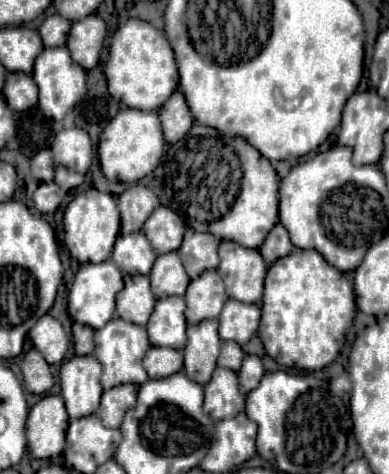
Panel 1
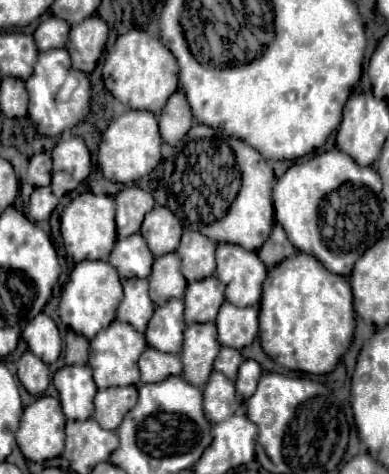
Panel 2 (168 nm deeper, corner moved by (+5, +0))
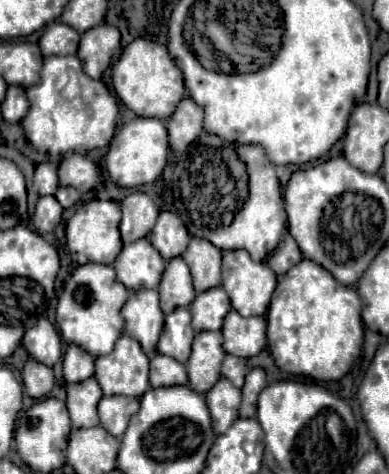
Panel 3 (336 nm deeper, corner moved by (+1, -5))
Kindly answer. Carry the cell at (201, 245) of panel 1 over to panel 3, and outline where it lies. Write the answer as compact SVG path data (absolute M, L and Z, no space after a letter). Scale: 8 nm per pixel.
M191 238L183 260L189 264L197 294L221 284L221 250L209 244L209 240Z

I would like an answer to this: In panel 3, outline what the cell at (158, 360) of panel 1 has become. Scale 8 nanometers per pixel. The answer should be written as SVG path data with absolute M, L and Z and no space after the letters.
M157 354L151 358L151 372L149 372L149 382L153 388L159 386L169 386L169 384L187 384L187 372L185 366L169 356Z

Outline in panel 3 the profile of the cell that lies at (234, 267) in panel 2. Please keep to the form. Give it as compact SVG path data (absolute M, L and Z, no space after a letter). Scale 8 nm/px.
M245 250L223 252L221 276L223 276L223 288L225 292L229 292L229 300L241 316L261 316L267 312L271 294L275 290L275 276L265 262L253 262Z

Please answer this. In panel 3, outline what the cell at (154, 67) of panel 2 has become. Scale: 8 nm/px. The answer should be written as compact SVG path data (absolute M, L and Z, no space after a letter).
M137 38L129 46L125 46L121 58L113 66L113 88L119 100L137 116L159 120L167 120L175 112L179 100L185 96L181 70L169 56L167 48L145 38Z

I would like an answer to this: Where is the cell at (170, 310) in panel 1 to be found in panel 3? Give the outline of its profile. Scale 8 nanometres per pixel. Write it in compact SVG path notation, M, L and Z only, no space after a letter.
M175 308L171 314L165 316L165 326L157 342L157 352L185 364L191 352L193 336L195 332L191 328L189 308Z

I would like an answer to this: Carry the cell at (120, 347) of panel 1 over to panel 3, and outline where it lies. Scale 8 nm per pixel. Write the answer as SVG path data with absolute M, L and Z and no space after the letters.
M121 334L113 352L95 358L95 378L105 396L123 394L141 398L149 390L149 358L141 344Z

